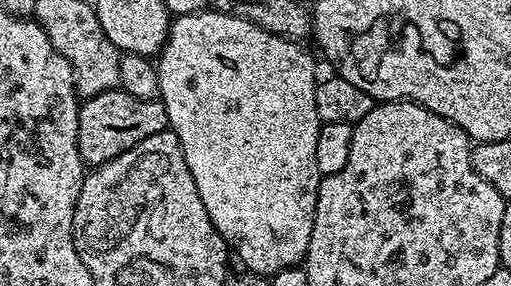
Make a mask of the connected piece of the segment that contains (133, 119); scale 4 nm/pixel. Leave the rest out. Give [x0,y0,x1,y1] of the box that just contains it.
[77,88,169,168]

